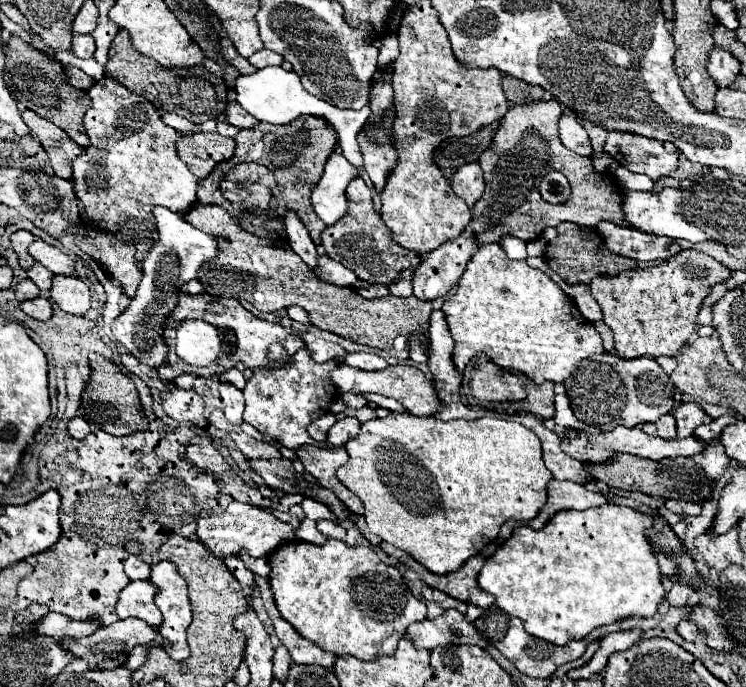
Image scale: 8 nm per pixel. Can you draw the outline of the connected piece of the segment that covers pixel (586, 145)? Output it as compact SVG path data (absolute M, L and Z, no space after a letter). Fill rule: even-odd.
M562 114L558 120L558 130L560 130L560 140L562 144L582 156L590 156L592 154L592 146L590 146L590 138L586 134L586 128L570 114Z

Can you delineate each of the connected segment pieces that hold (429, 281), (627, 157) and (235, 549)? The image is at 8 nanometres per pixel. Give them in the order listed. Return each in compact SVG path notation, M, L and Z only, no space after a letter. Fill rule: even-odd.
M464 230L458 238L432 250L414 270L414 296L420 300L444 296L460 280L466 262L476 248L476 234Z
M608 134L604 152L608 152L628 170L646 174L652 180L666 178L678 168L678 154L666 152L662 142L638 134Z
M232 502L226 508L224 514L200 518L196 532L198 532L200 542L206 548L210 548L212 554L216 554L216 556L230 556L230 554L238 554L240 550L248 550L253 557L265 557L278 544L294 540L294 528L288 522L278 520L266 508L252 506L252 504L242 504L242 502Z

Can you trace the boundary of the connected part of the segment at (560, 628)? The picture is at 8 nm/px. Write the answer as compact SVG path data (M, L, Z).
M606 502L604 506L598 506L598 508L588 508L588 510L580 510L580 512L578 510L564 510L564 512L558 512L554 518L550 518L542 530L532 530L528 526L518 526L514 530L514 534L496 550L496 554L486 558L486 564L484 564L484 568L480 570L480 576L478 576L478 586L482 590L490 592L496 598L498 608L502 608L510 616L520 618L530 636L552 642L556 646L564 646L570 640L582 640L592 630L596 630L600 626L616 624L618 620L624 620L624 618L630 618L630 616L650 618L658 612L658 606L662 604L662 600L666 596L666 590L664 590L664 584L662 584L664 574L660 572L658 558L652 550L652 540L646 536L646 530L652 530L652 528L654 528L654 518L650 518L648 514L638 512L634 508L628 508L628 506L616 506L616 504L610 504L610 502Z

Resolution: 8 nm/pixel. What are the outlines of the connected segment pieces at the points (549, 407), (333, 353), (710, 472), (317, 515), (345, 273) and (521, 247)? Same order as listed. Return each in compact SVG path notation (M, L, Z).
M524 378L524 388L528 392L526 412L542 418L552 418L554 416L554 382L534 384L532 380Z
M304 340L304 342L316 362L326 362L326 360L342 362L346 356L346 350L342 346L326 342L326 340Z
M716 440L712 444L706 446L706 450L702 454L696 454L694 456L694 462L704 470L704 474L716 482L724 476L724 470L728 468L730 464L730 458L726 458L726 452L724 452L724 446Z
M304 498L302 510L304 510L306 518L310 518L310 520L334 520L334 522L338 522L338 516L326 504L322 504L318 500Z
M320 256L318 270L314 272L316 272L316 278L320 278L322 282L330 282L336 286L352 286L358 280L358 276L352 270L348 270L340 262L334 262L330 256Z
M504 234L500 240L500 246L506 252L506 256L512 260L524 260L528 256L526 254L526 242L514 238L512 234Z

